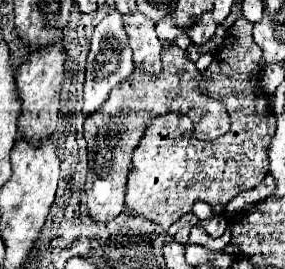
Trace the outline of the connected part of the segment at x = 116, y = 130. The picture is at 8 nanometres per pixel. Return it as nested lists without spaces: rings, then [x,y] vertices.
[[[175,44],[167,46],[161,54],[163,72],[151,78],[143,70],[135,68],[133,78],[111,90],[109,100],[85,120],[85,140],[89,146],[89,172],[85,182],[87,210],[95,222],[111,222],[123,212],[125,204],[125,182],[129,174],[129,162],[139,138],[145,132],[151,116],[165,112],[181,112],[191,116],[195,136],[199,140],[215,140],[229,132],[229,112],[223,102],[217,102],[199,90],[201,72],[187,58],[187,52]]]

